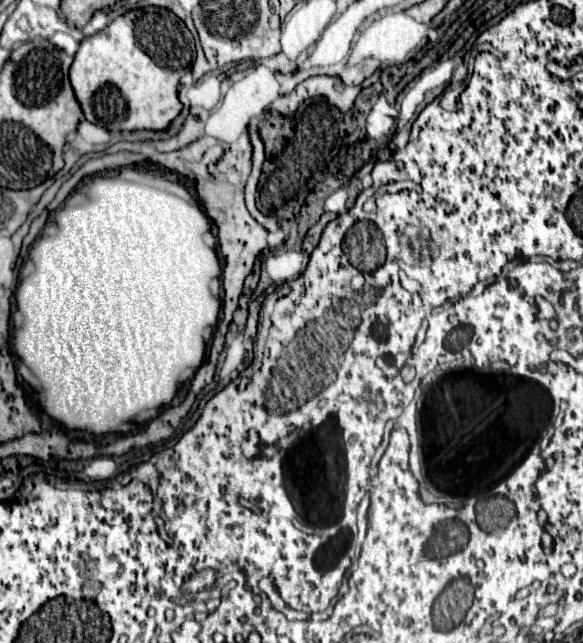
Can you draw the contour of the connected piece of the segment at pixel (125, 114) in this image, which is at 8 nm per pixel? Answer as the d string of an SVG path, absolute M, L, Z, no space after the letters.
M145 6L111 20L101 32L81 40L69 80L83 116L107 130L165 130L181 112L177 86L195 56L185 22L171 10Z

